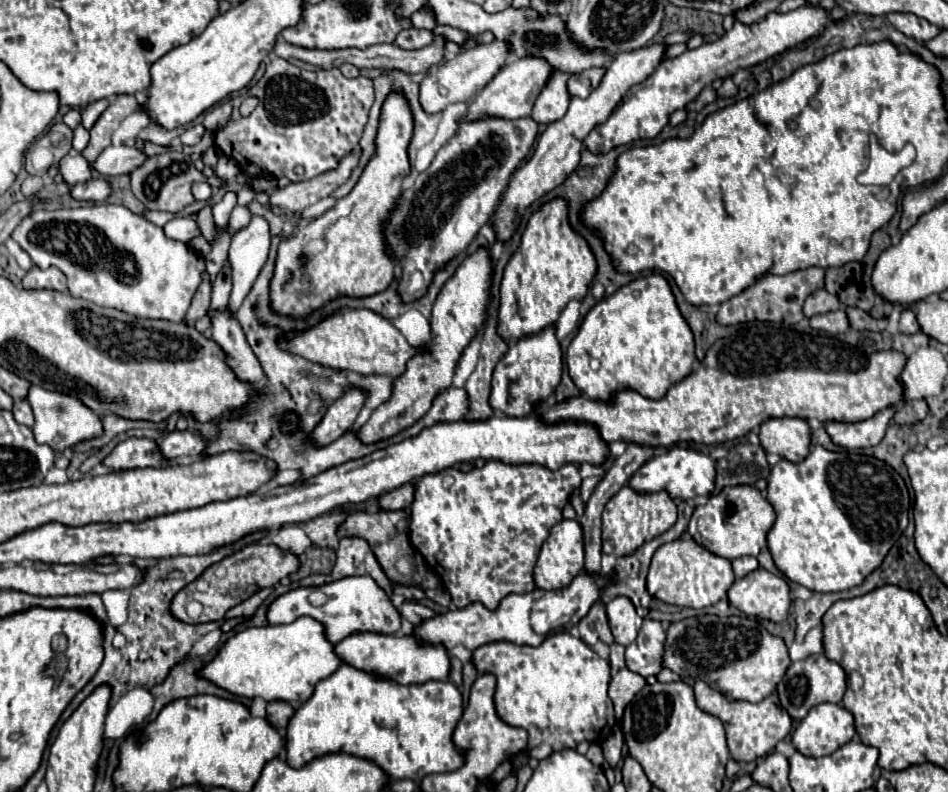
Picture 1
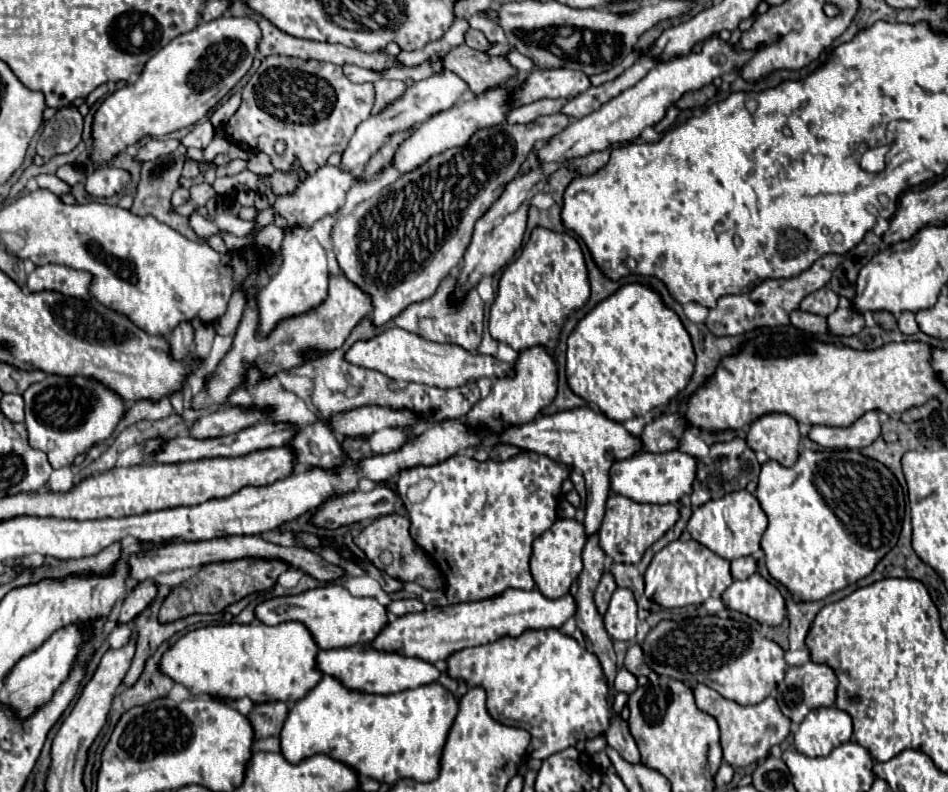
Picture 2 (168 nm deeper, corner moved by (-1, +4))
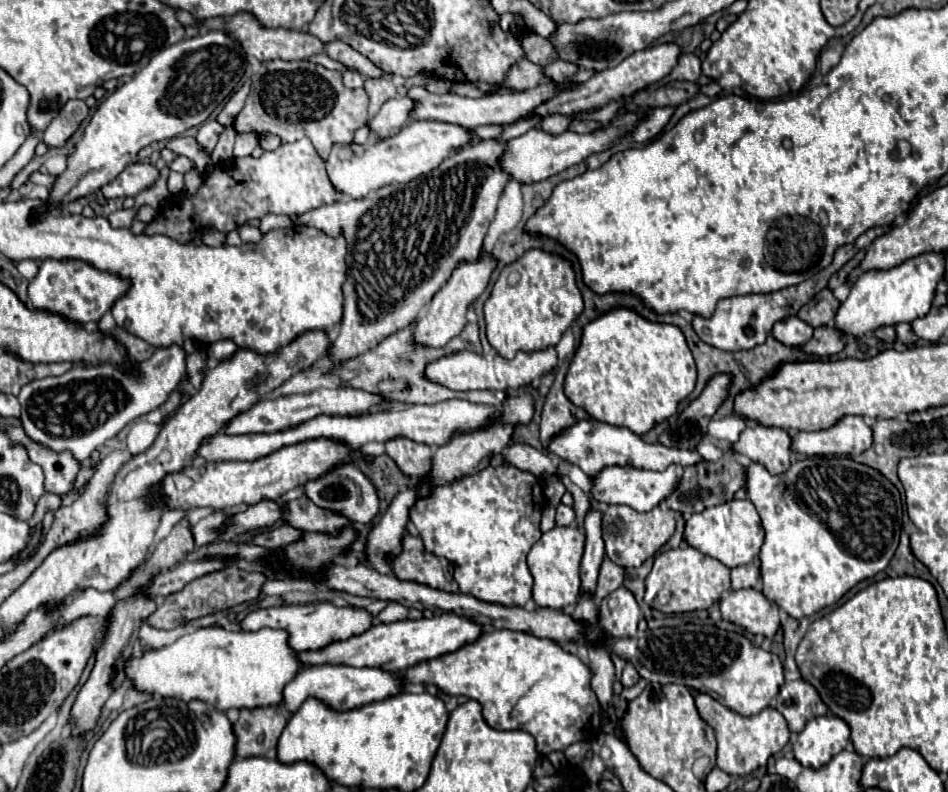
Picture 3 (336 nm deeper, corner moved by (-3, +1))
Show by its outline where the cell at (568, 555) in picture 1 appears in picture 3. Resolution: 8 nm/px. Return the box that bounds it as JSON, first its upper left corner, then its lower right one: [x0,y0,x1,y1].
[527,526,585,610]

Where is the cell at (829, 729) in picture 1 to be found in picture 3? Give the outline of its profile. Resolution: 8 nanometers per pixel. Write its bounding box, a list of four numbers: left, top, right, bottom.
[793,714,849,768]

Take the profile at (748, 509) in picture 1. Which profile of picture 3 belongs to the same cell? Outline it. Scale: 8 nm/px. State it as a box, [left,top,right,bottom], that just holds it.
[683,500,765,568]

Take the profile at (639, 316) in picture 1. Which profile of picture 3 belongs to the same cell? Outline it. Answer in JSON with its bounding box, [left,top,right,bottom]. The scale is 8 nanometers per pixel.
[565,308,695,436]

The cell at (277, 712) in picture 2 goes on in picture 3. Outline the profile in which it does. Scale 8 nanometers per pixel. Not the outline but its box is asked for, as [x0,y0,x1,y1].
[233,708,287,758]

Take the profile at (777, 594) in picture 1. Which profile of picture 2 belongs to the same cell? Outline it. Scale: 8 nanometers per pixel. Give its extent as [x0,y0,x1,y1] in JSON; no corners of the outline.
[721,573,787,627]

